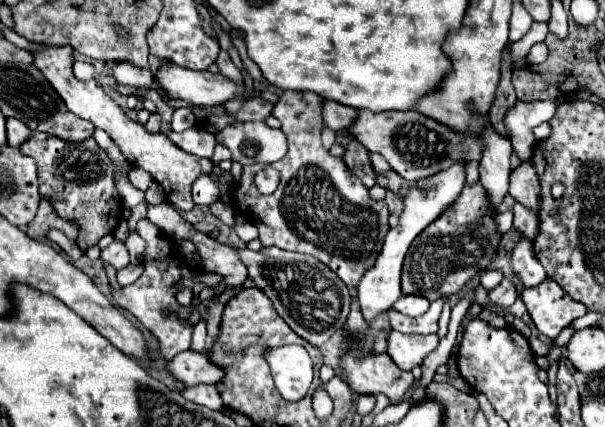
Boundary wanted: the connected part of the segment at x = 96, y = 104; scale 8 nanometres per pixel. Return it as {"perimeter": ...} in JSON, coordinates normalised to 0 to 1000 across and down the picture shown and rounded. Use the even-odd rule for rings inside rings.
{"perimeter":[[[74,108],[71,122],[58,126],[55,150],[71,169],[71,178],[81,187],[81,197],[91,206],[91,215],[98,215],[98,225],[107,234],[114,262],[121,262],[131,276],[147,281],[157,300],[170,300],[217,384],[246,403],[253,412],[253,422],[269,436],[269,450],[273,450],[273,464],[279,478],[286,478],[289,487],[296,487],[302,496],[316,492],[319,487],[316,436],[336,407],[332,389],[329,389],[329,370],[302,356],[289,337],[279,337],[273,314],[246,314],[233,290],[217,286],[210,276],[210,267],[170,215],[167,197],[160,197],[157,187],[144,187],[144,192],[127,187],[117,164],[121,159],[117,126],[121,126],[121,112],[114,112],[114,108],[107,108],[107,112],[78,112]]]}

